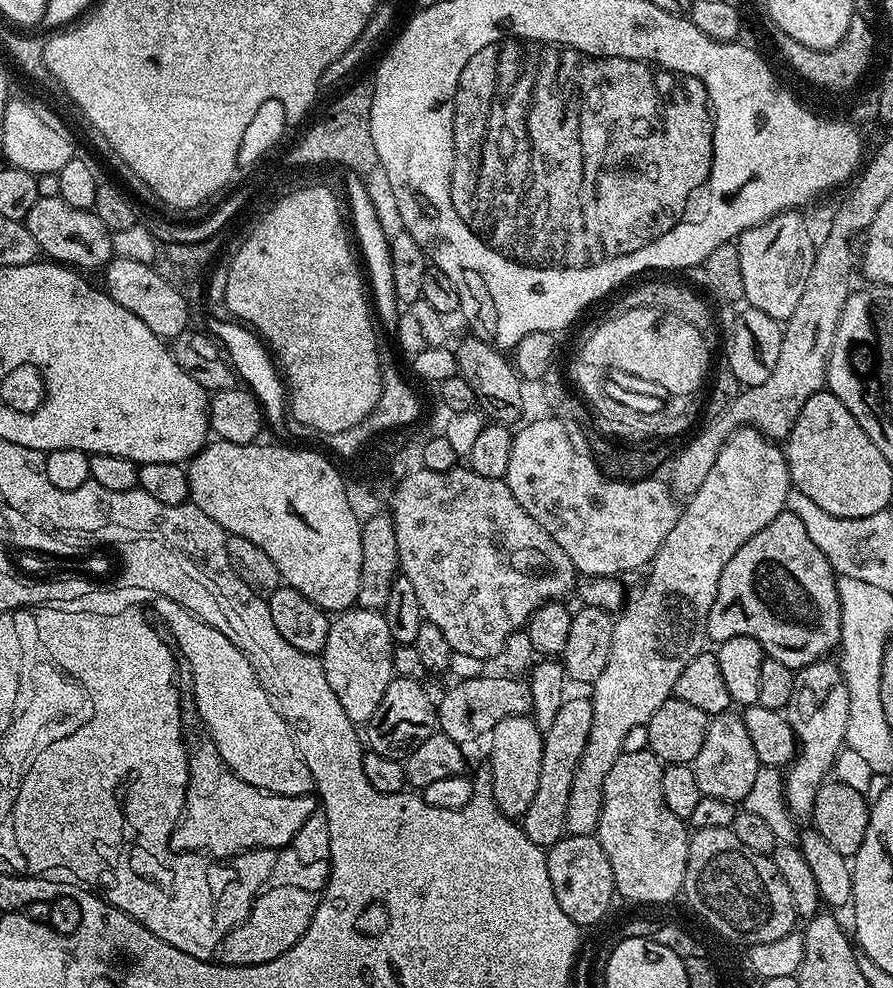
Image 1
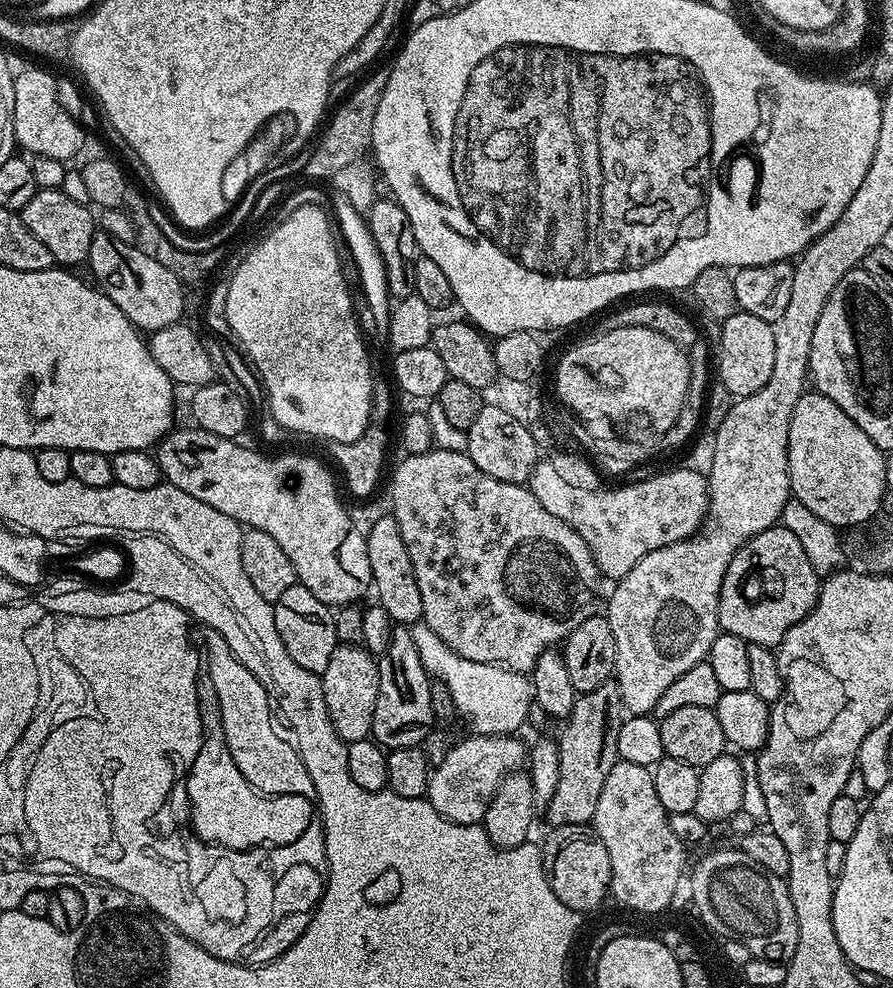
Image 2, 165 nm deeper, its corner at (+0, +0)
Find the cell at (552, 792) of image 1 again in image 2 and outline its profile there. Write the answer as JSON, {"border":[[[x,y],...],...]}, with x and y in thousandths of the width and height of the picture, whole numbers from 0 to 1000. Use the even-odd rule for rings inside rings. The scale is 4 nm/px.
{"border":[[[689,687],[679,689],[670,698],[646,703],[643,719],[630,730],[632,737],[625,744],[627,754],[627,775],[625,778],[625,797],[620,808],[616,808],[611,825],[615,835],[628,838],[639,834],[662,835],[665,820],[670,820],[670,807],[674,804],[674,795],[679,793],[679,783],[690,774],[692,739],[697,728],[694,699]]]}

